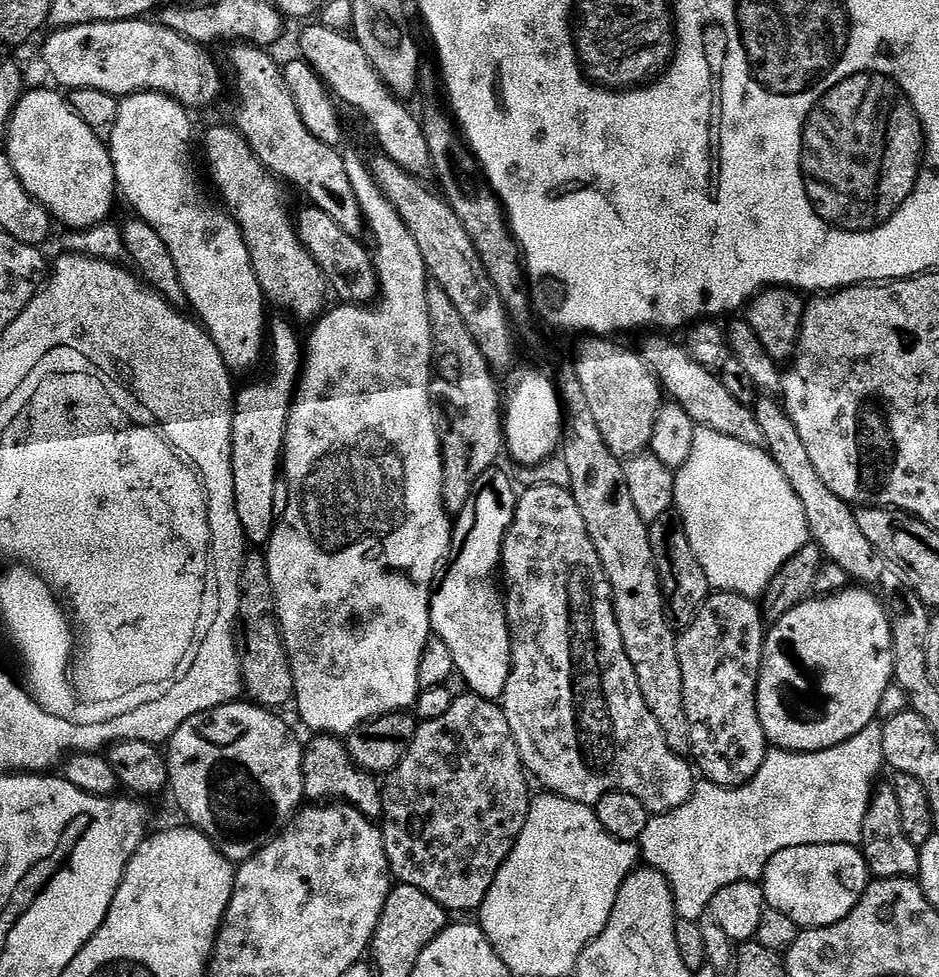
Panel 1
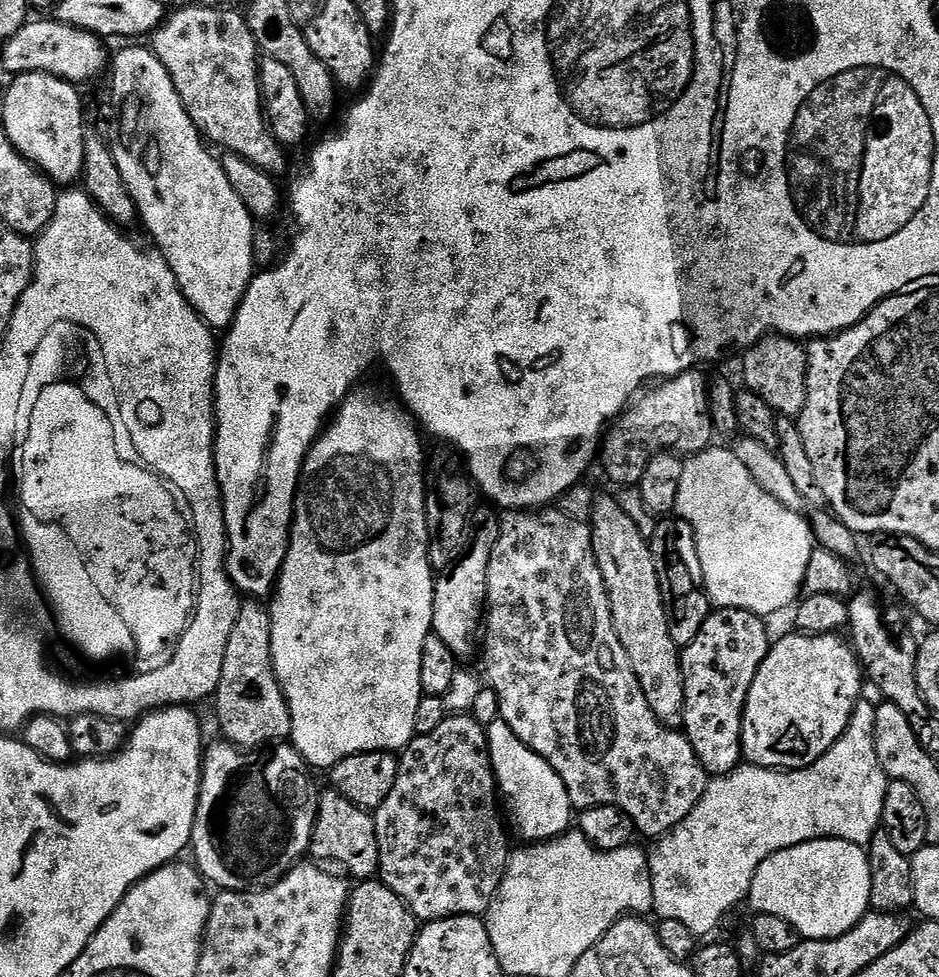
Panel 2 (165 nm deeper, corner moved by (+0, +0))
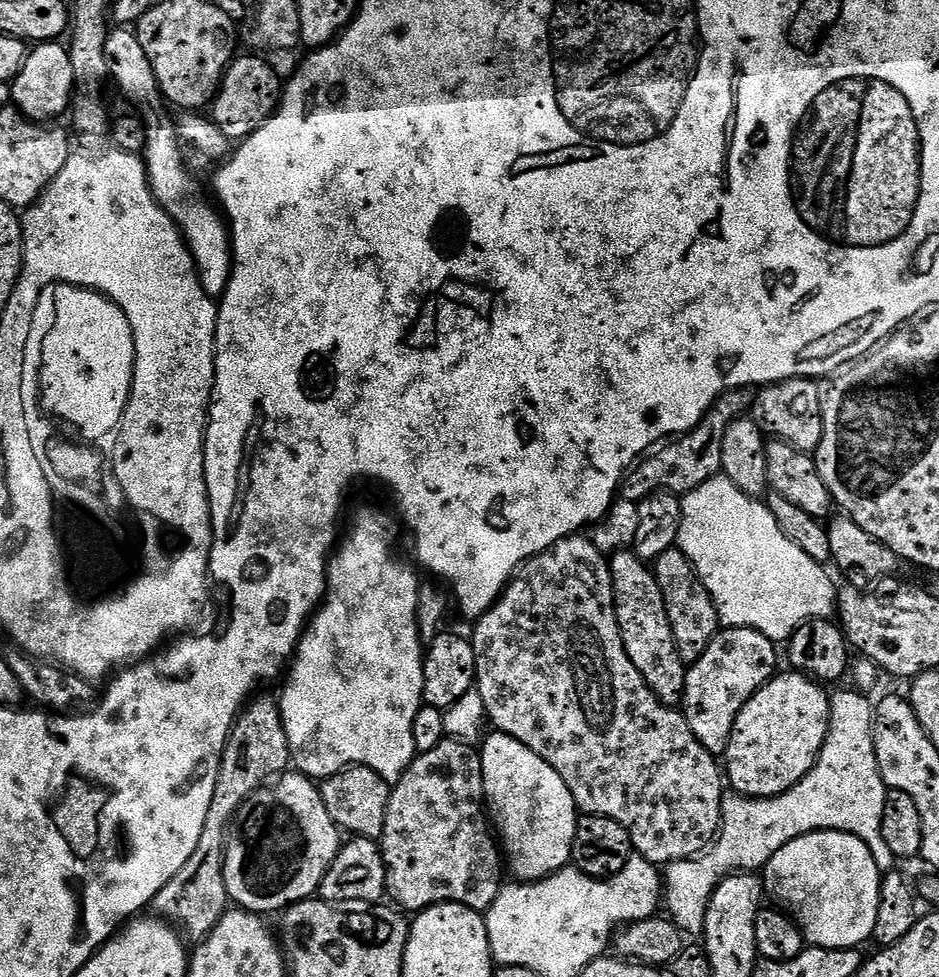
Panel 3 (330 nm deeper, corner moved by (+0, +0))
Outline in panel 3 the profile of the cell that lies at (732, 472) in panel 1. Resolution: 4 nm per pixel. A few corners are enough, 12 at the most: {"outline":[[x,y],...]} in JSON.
{"outline":[[728,476],[676,543],[724,628],[787,642],[837,611],[829,569]]}

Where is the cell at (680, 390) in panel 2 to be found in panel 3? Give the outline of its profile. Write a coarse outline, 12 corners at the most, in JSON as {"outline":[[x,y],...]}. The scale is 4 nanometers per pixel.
{"outline":[[725,392],[693,432],[625,475],[619,495],[693,492],[721,475],[722,438],[749,411]]}

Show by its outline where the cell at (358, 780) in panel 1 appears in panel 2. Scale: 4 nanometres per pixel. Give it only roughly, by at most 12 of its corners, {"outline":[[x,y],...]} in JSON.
{"outline":[[320,792],[311,859],[356,882],[380,870],[375,815]]}

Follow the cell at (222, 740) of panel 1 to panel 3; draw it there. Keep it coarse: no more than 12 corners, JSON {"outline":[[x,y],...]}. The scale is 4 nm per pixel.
{"outline":[[296,770],[236,811],[229,901],[313,899],[340,853],[319,787]]}

